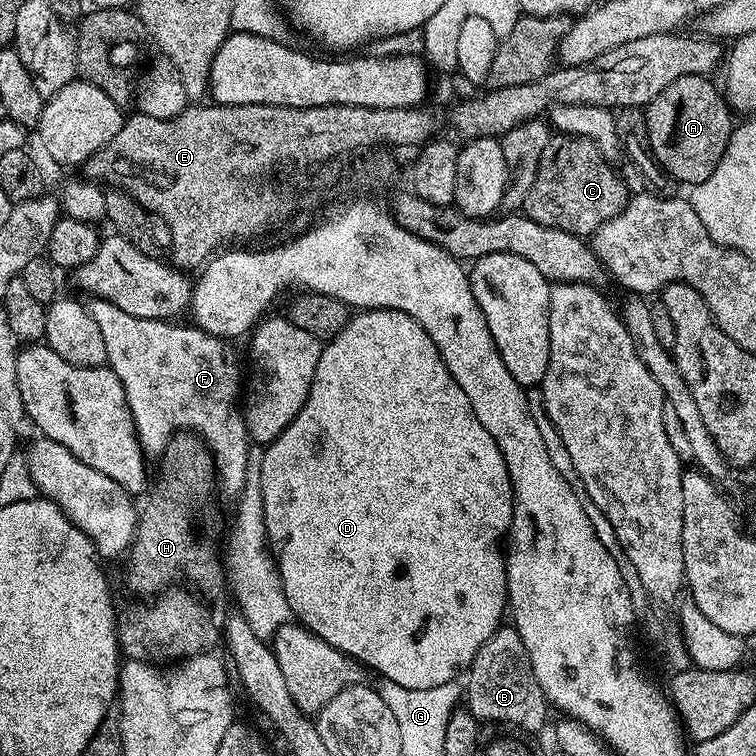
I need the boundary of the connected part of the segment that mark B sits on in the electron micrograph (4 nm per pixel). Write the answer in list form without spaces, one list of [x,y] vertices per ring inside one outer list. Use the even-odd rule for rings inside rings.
[[[501,626],[478,650],[467,669],[466,707],[481,722],[513,724],[524,732],[536,732],[548,720],[550,705],[534,678],[530,658],[515,627]]]

